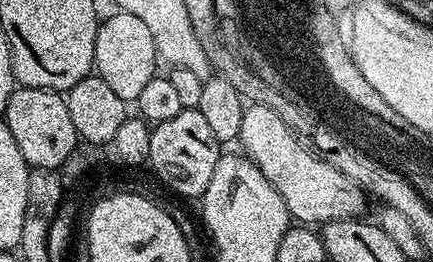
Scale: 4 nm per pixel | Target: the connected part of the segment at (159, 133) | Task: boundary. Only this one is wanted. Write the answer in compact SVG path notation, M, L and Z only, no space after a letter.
M182 109L172 120L159 122L151 129L149 169L154 169L155 176L168 189L186 198L201 199L208 188L208 180L212 180L212 172L216 172L219 157L220 143L197 109Z

